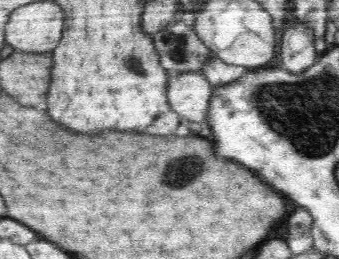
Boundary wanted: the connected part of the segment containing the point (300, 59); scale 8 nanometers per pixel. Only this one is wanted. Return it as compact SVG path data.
M297 22L286 29L281 40L282 67L294 74L311 67L319 59L315 51L315 38L307 22Z

